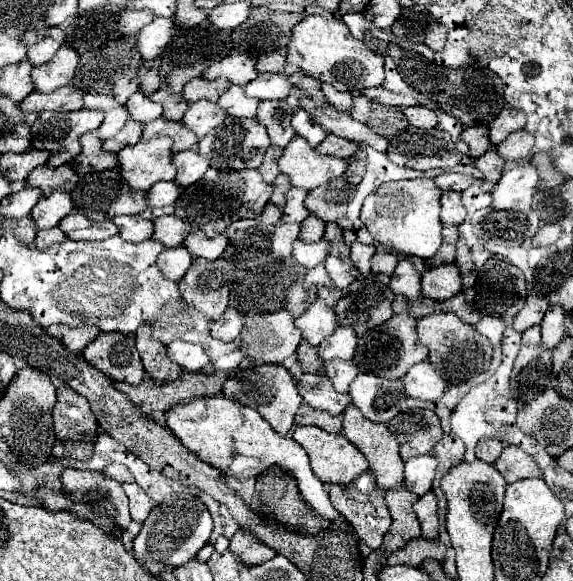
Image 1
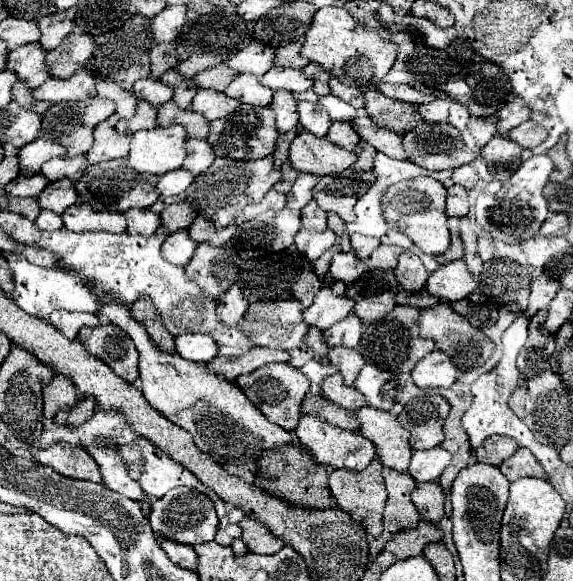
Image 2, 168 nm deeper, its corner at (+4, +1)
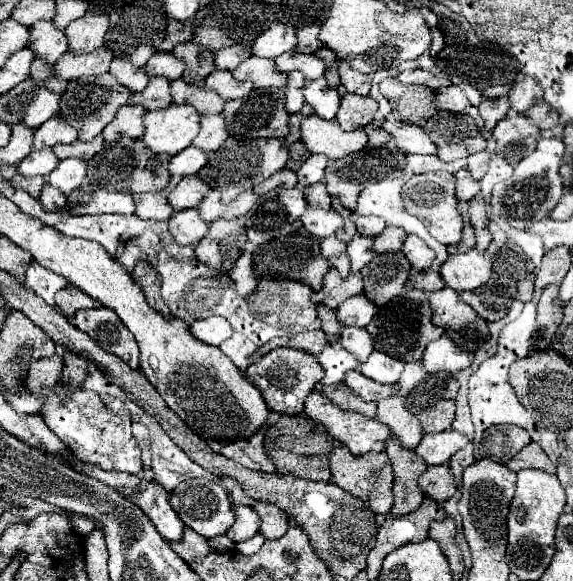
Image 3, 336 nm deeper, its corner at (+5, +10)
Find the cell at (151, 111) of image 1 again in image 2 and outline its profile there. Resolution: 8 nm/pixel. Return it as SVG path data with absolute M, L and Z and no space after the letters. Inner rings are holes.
M154 77L140 79L138 83L134 83L132 91L134 91L134 95L138 99L150 99L150 101L154 101L156 107L162 105L162 103L166 103L166 101L170 101L172 95L174 95L174 91L172 91L170 85L164 85L160 79L154 79Z

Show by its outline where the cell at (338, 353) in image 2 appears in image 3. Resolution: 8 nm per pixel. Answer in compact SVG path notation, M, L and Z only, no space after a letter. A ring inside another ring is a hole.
M343 328L339 344L349 350L359 362L365 362L373 352L373 344L365 328Z

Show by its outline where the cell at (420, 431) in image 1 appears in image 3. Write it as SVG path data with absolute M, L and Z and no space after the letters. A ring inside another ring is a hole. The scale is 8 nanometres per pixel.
M435 372L425 376L405 398L405 408L417 416L423 432L443 432L455 418L455 396L459 384L453 374Z

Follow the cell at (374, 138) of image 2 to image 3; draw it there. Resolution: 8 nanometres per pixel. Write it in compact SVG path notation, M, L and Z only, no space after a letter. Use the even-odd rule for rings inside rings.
M387 118L387 120L381 122L381 128L391 134L391 138L395 140L395 144L397 144L397 148L401 152L409 152L409 154L435 154L435 144L429 140L425 130L419 128L419 126Z

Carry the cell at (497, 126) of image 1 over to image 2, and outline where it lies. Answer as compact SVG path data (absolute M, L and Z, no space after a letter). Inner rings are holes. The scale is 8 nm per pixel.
M516 97L498 111L498 133L506 135L510 129L518 127L528 119L530 119L530 107L524 103L522 97Z

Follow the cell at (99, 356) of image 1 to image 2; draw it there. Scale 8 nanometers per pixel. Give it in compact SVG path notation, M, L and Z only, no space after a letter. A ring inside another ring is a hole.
M98 325L98 327L82 327L78 339L98 359L114 369L116 375L134 383L138 379L138 351L132 339L116 325Z

